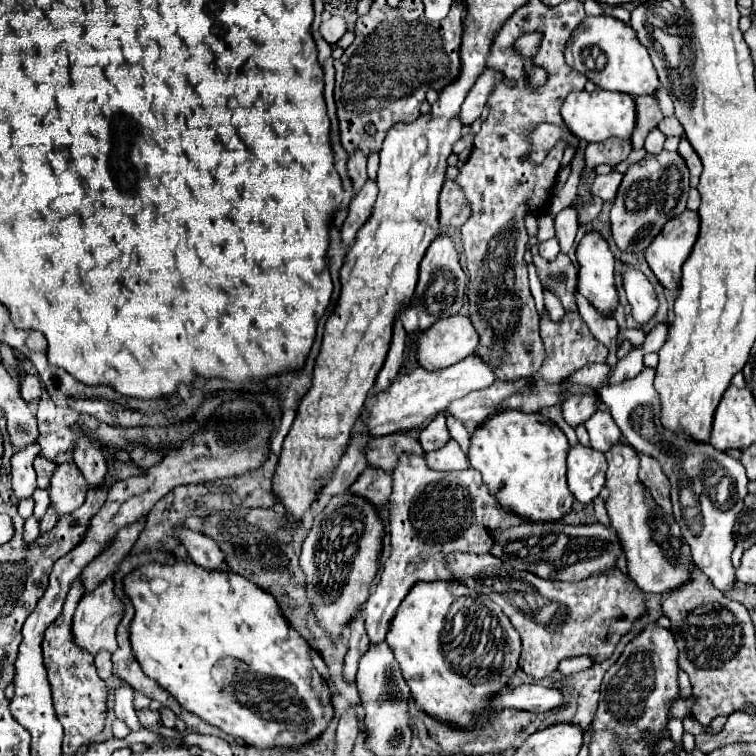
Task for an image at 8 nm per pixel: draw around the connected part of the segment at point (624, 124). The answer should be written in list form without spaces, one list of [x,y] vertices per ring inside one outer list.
[[[595,89],[593,93],[587,93],[587,91],[569,93],[563,107],[561,107],[561,115],[563,115],[563,121],[567,123],[569,131],[589,143],[591,141],[605,141],[609,137],[629,139],[635,125],[637,125],[635,99],[627,93],[605,91],[605,89]]]

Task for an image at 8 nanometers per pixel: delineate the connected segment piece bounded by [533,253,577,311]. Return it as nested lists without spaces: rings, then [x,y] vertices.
[[[533,253],[533,263],[537,267],[543,287],[547,287],[551,293],[559,293],[559,287],[563,287],[563,281],[571,281],[571,297],[573,297],[573,311],[575,311],[577,309],[577,303],[575,303],[577,271],[571,259],[565,253],[559,253],[555,261],[545,261],[539,253]]]

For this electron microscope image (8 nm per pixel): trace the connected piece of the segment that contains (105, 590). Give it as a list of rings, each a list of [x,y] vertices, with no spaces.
[[[107,577],[95,591],[83,595],[83,599],[79,601],[79,605],[77,605],[77,609],[75,609],[73,625],[71,625],[75,645],[77,645],[79,649],[89,651],[91,655],[97,655],[99,651],[115,653],[115,649],[117,649],[115,629],[117,629],[121,617],[123,617],[123,605],[121,605],[121,601],[115,597],[115,593],[113,593],[113,579]]]

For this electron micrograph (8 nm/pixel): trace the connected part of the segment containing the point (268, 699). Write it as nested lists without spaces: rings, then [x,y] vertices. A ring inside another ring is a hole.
[[[177,527],[175,529],[181,545],[187,549],[189,557],[195,561],[195,563],[187,563],[185,559],[175,559],[173,563],[169,565],[163,565],[163,563],[157,563],[157,561],[151,561],[151,563],[145,563],[141,567],[137,567],[135,571],[131,571],[125,579],[123,579],[123,587],[125,587],[125,595],[131,599],[133,603],[133,609],[135,609],[135,617],[131,621],[131,645],[133,645],[133,653],[135,653],[135,659],[139,661],[143,673],[147,677],[151,677],[153,681],[157,681],[165,691],[169,691],[177,701],[179,705],[183,705],[183,709],[195,713],[197,717],[201,717],[203,721],[207,721],[209,725],[215,725],[219,727],[221,731],[237,737],[237,739],[243,739],[245,743],[249,745],[255,745],[259,749],[267,749],[267,747],[297,747],[297,745],[303,745],[315,737],[319,737],[319,733],[323,733],[323,729],[327,727],[327,723],[331,721],[333,717],[333,707],[331,707],[331,701],[329,701],[329,691],[327,687],[323,687],[323,679],[319,679],[319,673],[315,671],[313,663],[311,663],[311,657],[309,657],[309,647],[307,647],[307,641],[293,629],[287,625],[287,621],[281,617],[281,609],[277,605],[277,601],[273,599],[271,593],[263,591],[261,587],[253,585],[247,577],[243,575],[237,575],[233,571],[213,571],[213,569],[225,569],[225,561],[223,561],[223,553],[219,551],[219,547],[215,545],[213,539],[209,539],[207,535],[203,533],[195,533],[191,531],[189,527]],[[153,583],[165,583],[165,587],[161,591],[155,591],[153,589]],[[317,683],[321,683],[321,693],[315,691]]]

